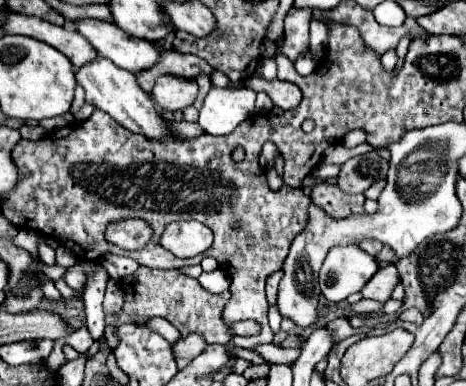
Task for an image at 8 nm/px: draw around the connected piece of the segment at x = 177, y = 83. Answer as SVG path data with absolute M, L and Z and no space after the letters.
M163 75L155 81L151 97L165 111L183 111L187 105L193 105L197 97L197 83L173 75Z

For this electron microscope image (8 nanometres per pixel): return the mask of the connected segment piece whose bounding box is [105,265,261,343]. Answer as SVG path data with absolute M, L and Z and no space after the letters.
M139 267L133 277L129 277L125 283L121 283L123 291L123 307L119 315L105 317L105 325L123 325L123 323L135 323L143 325L151 317L163 317L171 325L175 325L181 333L181 337L187 337L189 333L199 333L205 343L229 343L233 335L250 336L257 335L260 325L253 320L225 323L223 321L223 307L229 301L229 291L225 293L209 293L199 285L197 279L191 279L177 269L151 269L151 267Z

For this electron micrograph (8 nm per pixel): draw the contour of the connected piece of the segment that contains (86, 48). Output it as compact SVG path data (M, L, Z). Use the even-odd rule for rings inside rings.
M9 13L7 21L5 21L5 31L15 33L15 35L33 37L37 41L43 41L43 43L55 47L65 57L69 57L69 61L73 63L75 69L79 69L81 65L85 65L93 59L97 61L97 57L99 57L97 51L93 49L93 45L89 45L89 41L85 37L81 37L81 33L77 33L71 27L67 27L67 29L57 27L45 19Z

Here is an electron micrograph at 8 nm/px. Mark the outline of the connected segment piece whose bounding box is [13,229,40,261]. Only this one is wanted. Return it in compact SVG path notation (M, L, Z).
M21 229L19 233L13 238L13 241L17 246L25 248L33 254L33 258L36 261L40 261L38 255L38 238L34 231Z

